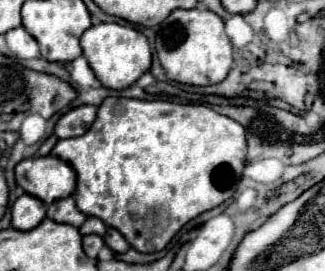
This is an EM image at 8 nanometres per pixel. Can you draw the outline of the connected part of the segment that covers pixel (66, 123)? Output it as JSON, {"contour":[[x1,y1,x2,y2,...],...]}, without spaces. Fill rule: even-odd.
{"contour":[[81,105,81,107,75,107,71,109,69,113,65,113,57,125,55,125,55,135,59,139,67,139,67,137,79,137,83,135,91,123,95,121,95,115,97,115,97,107,93,105]]}

